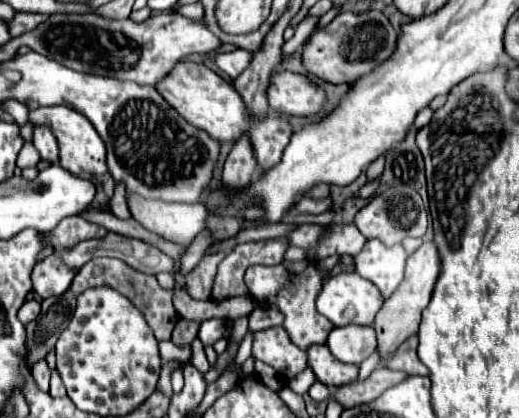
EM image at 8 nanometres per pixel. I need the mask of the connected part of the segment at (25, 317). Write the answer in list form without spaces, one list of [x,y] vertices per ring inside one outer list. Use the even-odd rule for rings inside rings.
[[[28,299],[28,301],[24,301],[24,305],[18,311],[18,319],[26,325],[26,323],[34,321],[34,317],[38,317],[38,313],[40,313],[40,301]]]

